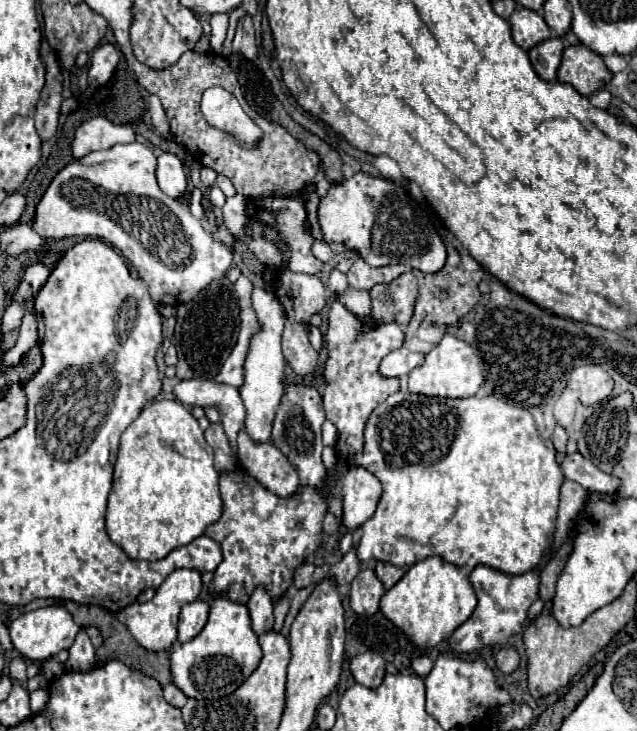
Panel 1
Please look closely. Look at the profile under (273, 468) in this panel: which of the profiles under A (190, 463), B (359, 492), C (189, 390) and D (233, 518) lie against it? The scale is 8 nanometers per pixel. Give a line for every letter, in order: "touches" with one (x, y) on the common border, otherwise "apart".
A: apart
B: apart
C: touches (236, 442)
D: touches (262, 485)

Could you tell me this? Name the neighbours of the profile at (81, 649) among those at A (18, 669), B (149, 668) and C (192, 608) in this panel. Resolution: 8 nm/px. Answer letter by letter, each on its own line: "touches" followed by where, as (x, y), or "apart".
A: apart
B: touches (95, 657)
C: apart

